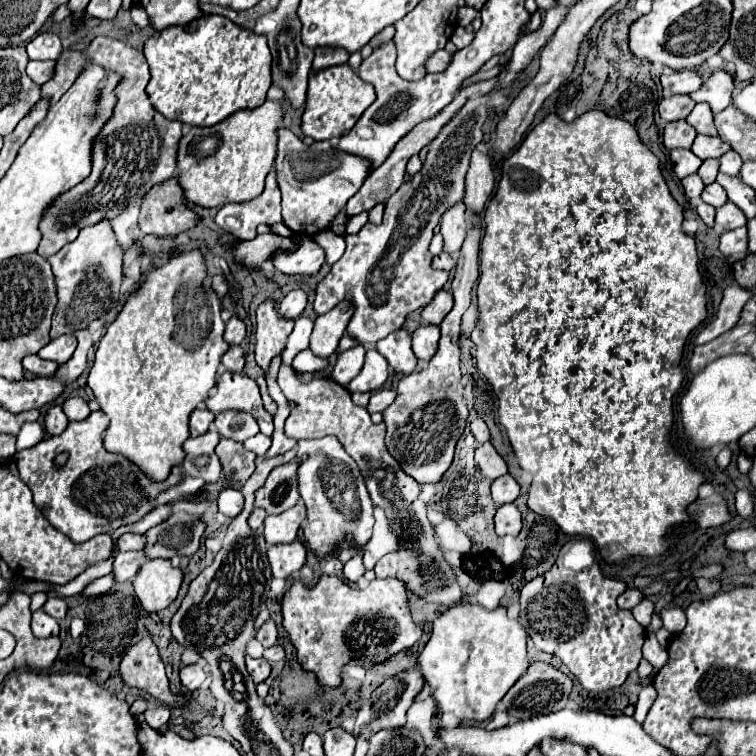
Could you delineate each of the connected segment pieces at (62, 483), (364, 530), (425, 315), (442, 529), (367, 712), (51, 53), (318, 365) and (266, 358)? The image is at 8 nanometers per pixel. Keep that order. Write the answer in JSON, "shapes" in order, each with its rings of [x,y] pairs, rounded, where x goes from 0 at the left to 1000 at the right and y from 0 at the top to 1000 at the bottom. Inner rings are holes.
{"shapes":[[[[127,542],[108,558],[93,558],[82,574],[63,577],[50,590],[21,601],[26,632],[40,643],[45,667],[58,685],[95,717],[114,717],[130,706],[148,706],[159,696],[188,688],[204,672],[198,664],[201,656],[209,659],[243,635],[238,619],[230,616],[217,638],[206,638],[185,624],[167,603],[143,598],[135,587],[143,561],[143,550]],[[82,598],[90,598],[90,608],[85,616],[74,619],[71,608]]],[[[429,577],[423,582],[397,582],[392,593],[394,593],[392,608],[397,611],[394,627],[397,656],[407,672],[407,683],[399,698],[405,720],[421,738],[444,730],[452,733],[463,725],[471,725],[471,733],[463,730],[463,738],[452,754],[455,765],[471,770],[484,757],[479,746],[479,728],[489,714],[495,696],[492,661],[479,635],[479,627],[471,611],[458,601],[458,595],[447,587],[442,577]]],[[[590,384],[577,386],[571,399],[566,405],[561,405],[561,410],[558,410],[558,426],[579,431],[587,423],[587,418],[598,410],[598,402],[601,402],[601,397],[598,397],[595,386],[590,386]]],[[[587,685],[582,693],[574,696],[577,709],[585,720],[585,730],[587,738],[598,746],[598,749],[608,749],[611,735],[622,730],[624,720],[622,712],[608,701],[608,696],[598,688],[598,685]]],[[[553,884],[548,886],[532,886],[526,894],[516,894],[505,907],[500,907],[492,918],[492,931],[479,934],[471,947],[471,974],[492,974],[492,968],[500,968],[503,963],[529,963],[537,958],[537,942],[545,934],[553,915],[561,910],[563,899]]],[[[53,42],[37,56],[40,79],[77,79],[82,71],[79,50],[69,42]]],[[[402,463],[402,466],[397,466],[392,474],[389,474],[389,479],[386,479],[386,484],[392,487],[392,489],[397,489],[397,492],[439,492],[439,487],[434,487],[434,481],[437,481],[437,476],[434,474],[421,474],[421,471],[413,471],[413,466],[410,463]]],[[[354,394],[341,405],[339,413],[339,452],[336,452],[336,474],[341,484],[354,495],[354,484],[360,474],[370,471],[378,460],[378,447],[389,437],[389,423],[373,421],[365,410],[365,399]]]]}

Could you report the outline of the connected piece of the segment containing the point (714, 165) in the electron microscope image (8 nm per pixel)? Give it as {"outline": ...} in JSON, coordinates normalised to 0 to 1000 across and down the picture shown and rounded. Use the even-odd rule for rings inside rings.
{"outline":[[[931,212],[923,225],[923,233],[929,235],[929,241],[942,243],[947,238],[947,230],[950,230],[950,212]]]}

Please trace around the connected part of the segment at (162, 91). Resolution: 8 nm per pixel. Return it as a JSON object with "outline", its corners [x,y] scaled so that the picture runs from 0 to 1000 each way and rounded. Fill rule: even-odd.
{"outline":[[[270,19],[265,26],[254,26],[243,34],[212,40],[209,48],[198,48],[190,56],[190,74],[201,95],[193,116],[201,138],[222,159],[238,159],[249,167],[283,167],[315,146],[339,143],[352,132],[352,122],[360,111],[357,69],[349,48],[336,45],[333,40],[320,37],[288,19]]]}

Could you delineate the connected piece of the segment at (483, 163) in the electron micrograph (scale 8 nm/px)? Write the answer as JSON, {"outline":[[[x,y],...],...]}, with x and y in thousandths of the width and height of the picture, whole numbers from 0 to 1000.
{"outline":[[[627,198],[624,212],[622,212],[622,222],[616,230],[614,270],[619,272],[619,280],[638,280],[651,251],[653,251],[651,209],[646,201]]]}

